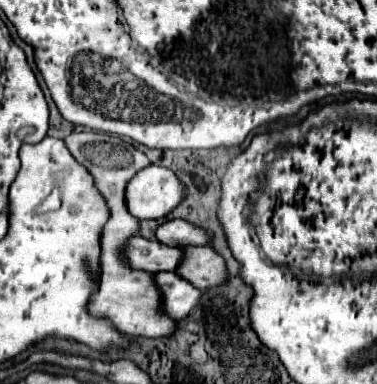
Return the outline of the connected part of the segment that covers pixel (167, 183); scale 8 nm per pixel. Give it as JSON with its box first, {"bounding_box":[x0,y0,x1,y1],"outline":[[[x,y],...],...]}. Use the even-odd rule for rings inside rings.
{"bounding_box":[126,165,184,219],"outline":[[[150,165],[126,185],[126,209],[138,219],[166,217],[184,199],[182,183],[170,169]]]}

